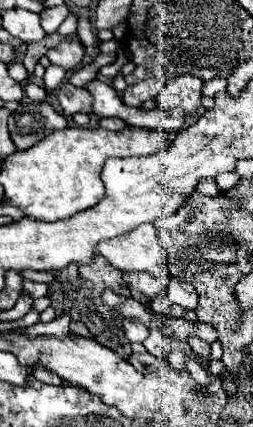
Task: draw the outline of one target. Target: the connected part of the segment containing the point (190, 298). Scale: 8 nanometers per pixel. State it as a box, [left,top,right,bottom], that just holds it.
[167,277,197,311]

